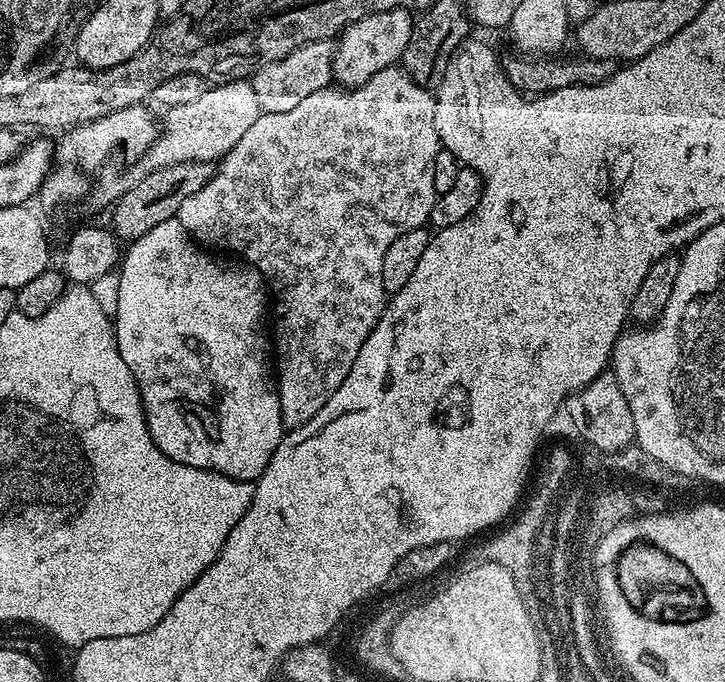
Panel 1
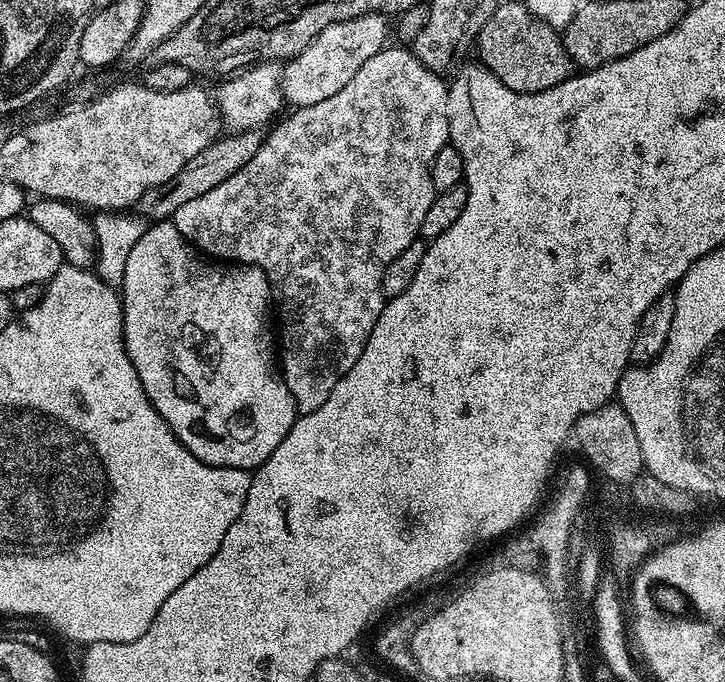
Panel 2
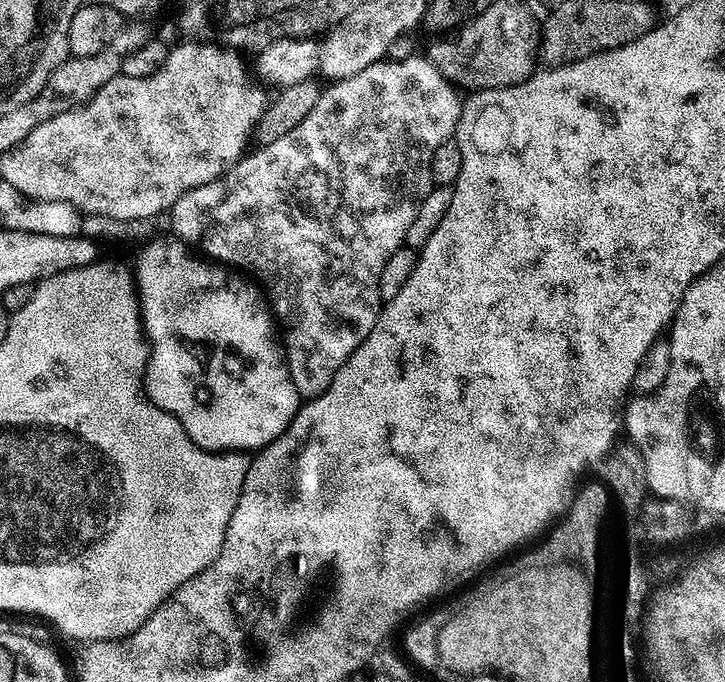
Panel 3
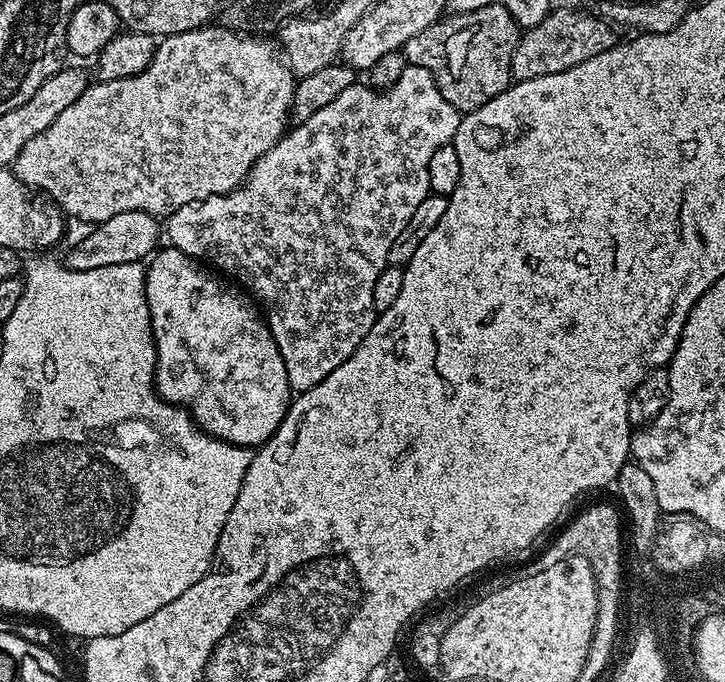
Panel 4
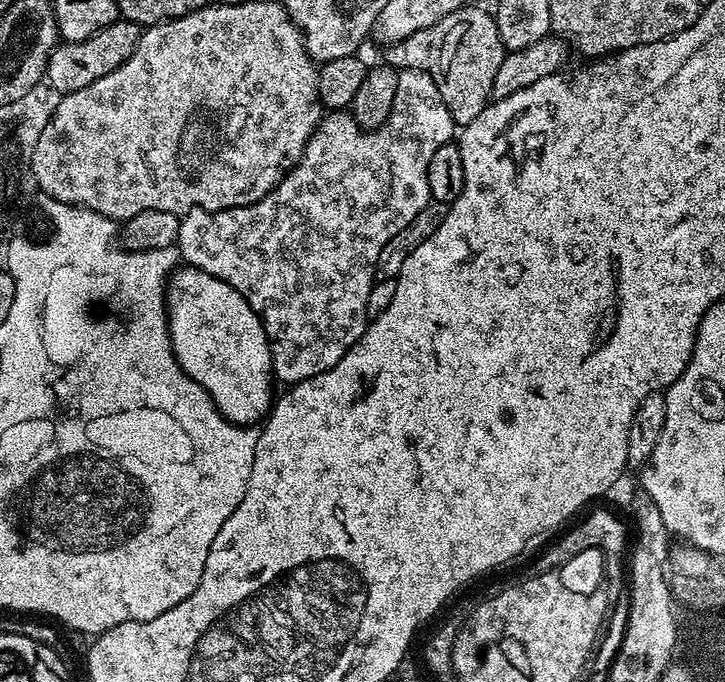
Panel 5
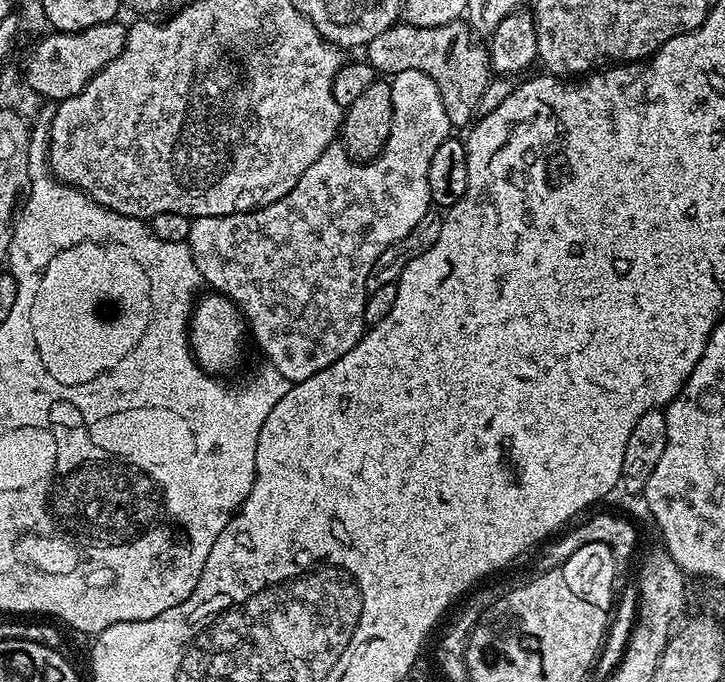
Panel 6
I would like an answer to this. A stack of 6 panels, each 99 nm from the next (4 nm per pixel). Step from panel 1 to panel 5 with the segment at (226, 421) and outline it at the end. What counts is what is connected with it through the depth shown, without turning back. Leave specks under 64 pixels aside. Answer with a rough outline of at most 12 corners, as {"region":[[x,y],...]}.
{"region":[[169,275],[181,370],[229,424],[274,403],[266,330],[234,286]]}

